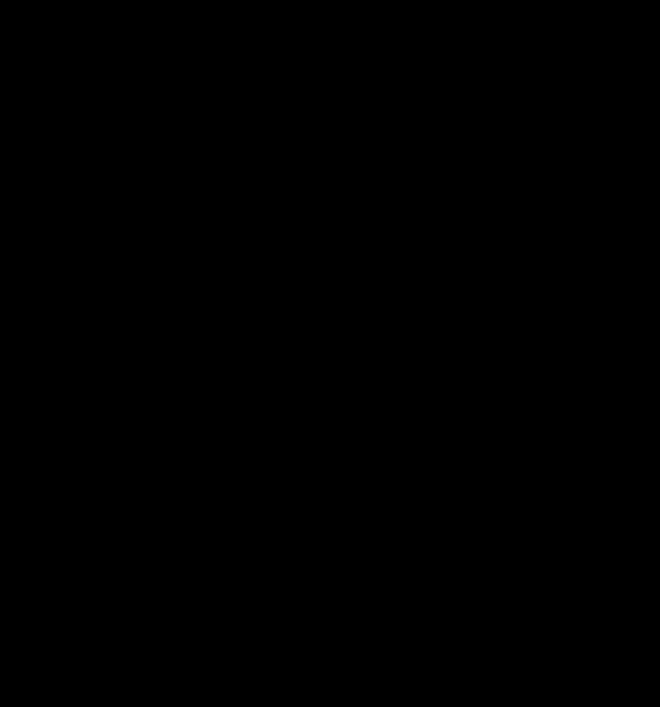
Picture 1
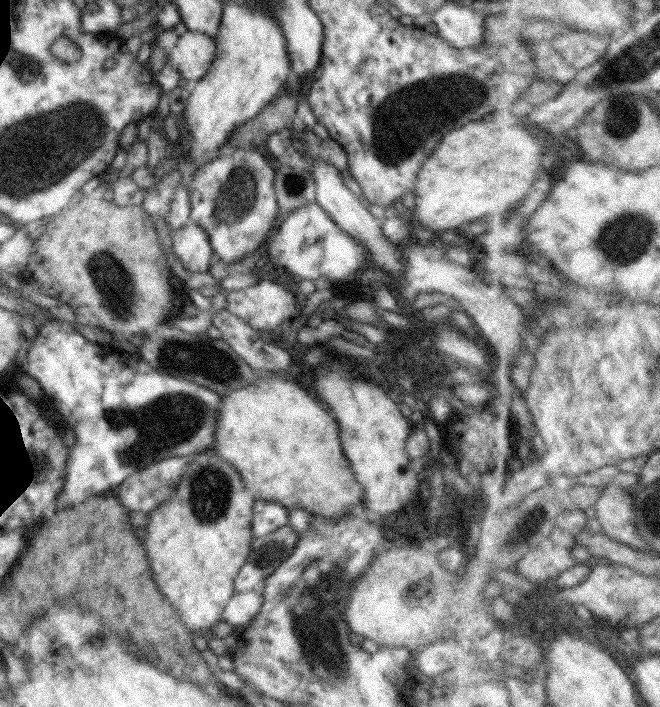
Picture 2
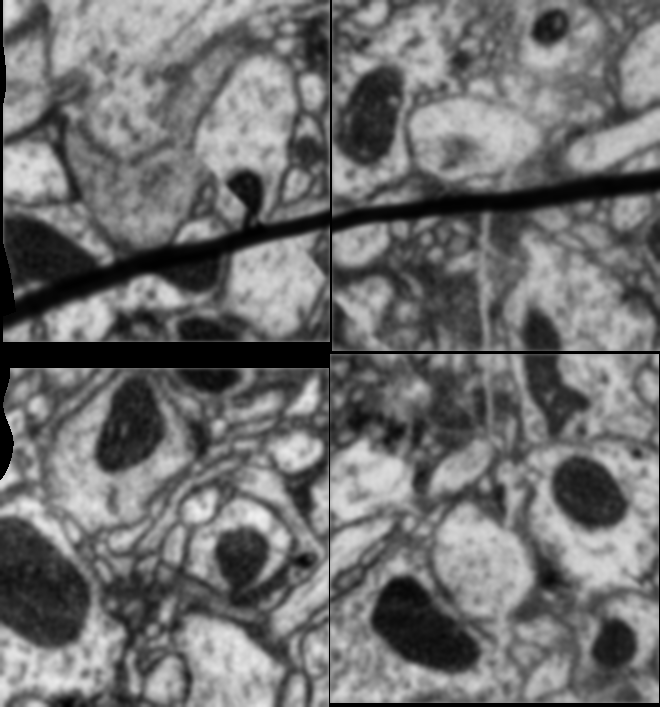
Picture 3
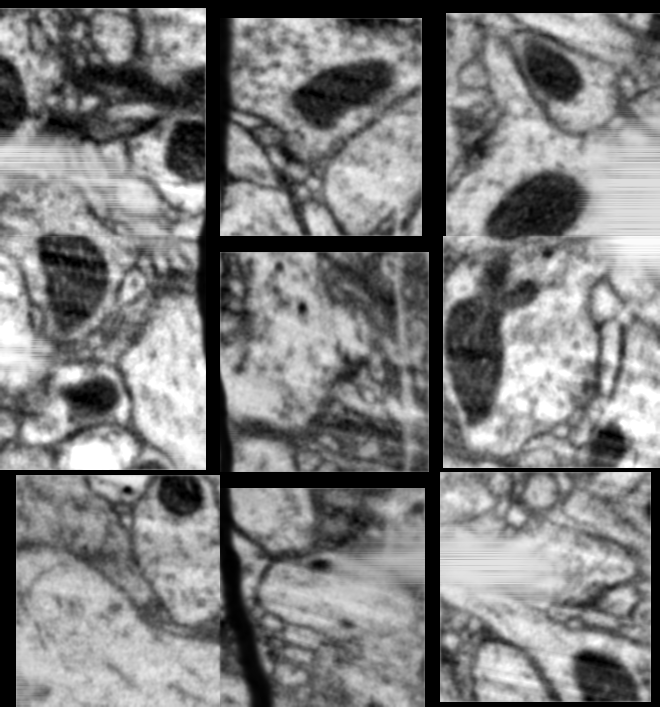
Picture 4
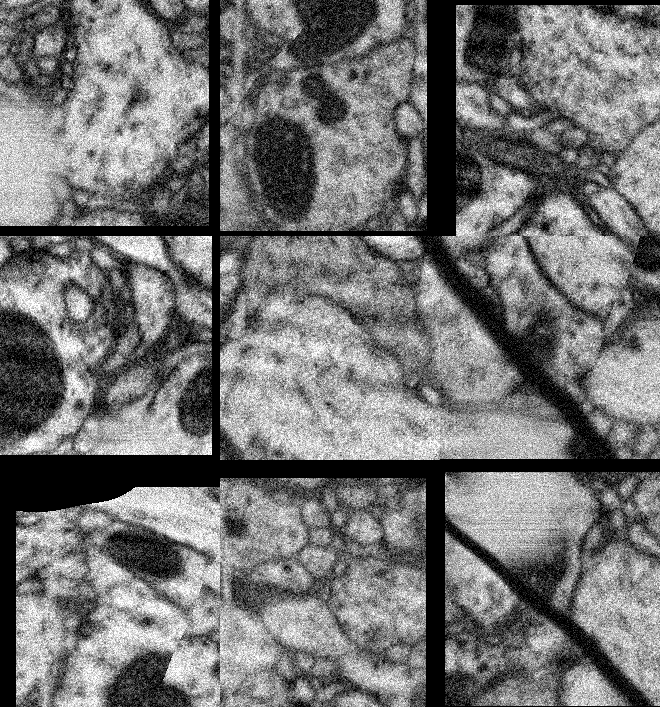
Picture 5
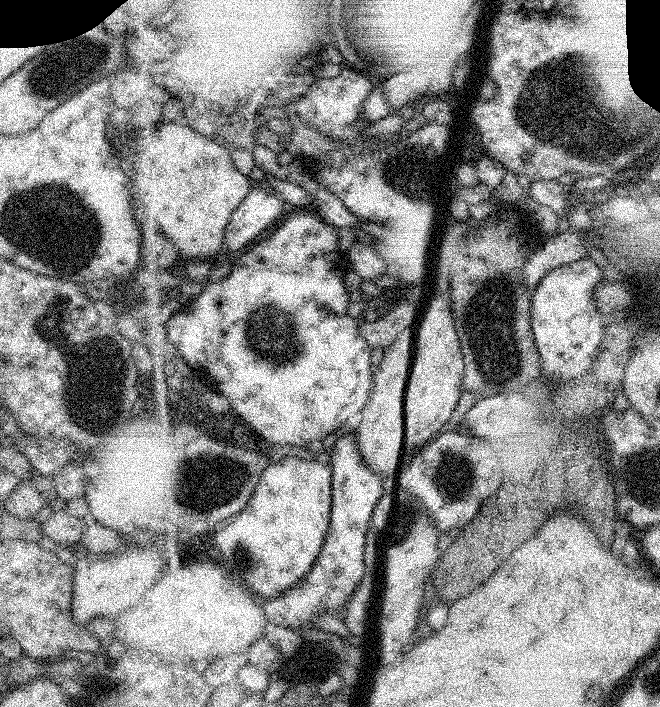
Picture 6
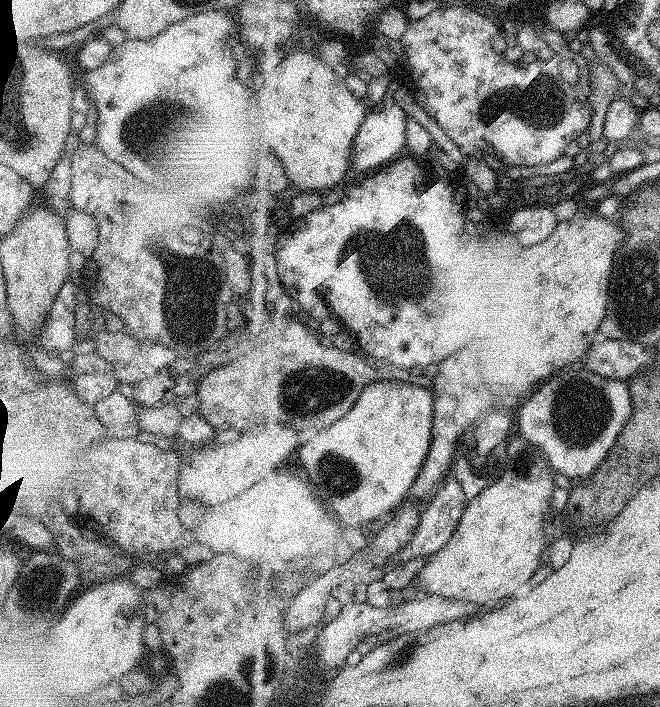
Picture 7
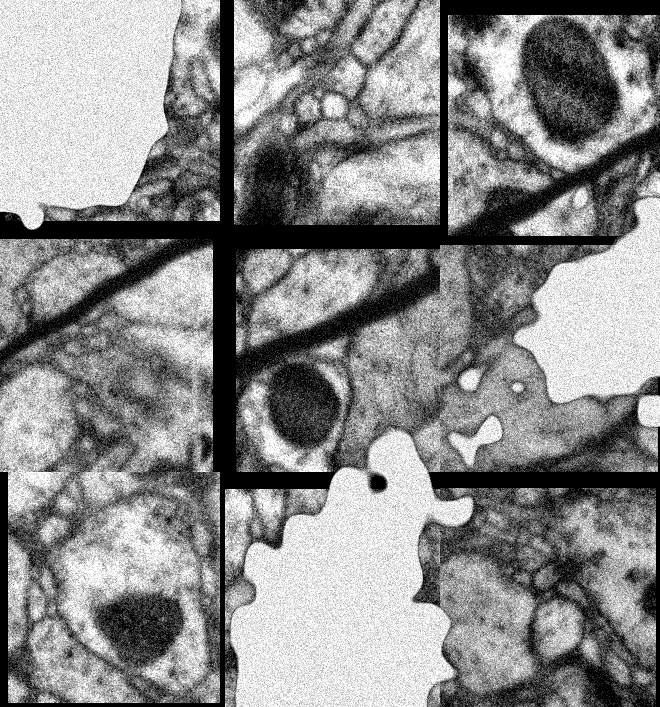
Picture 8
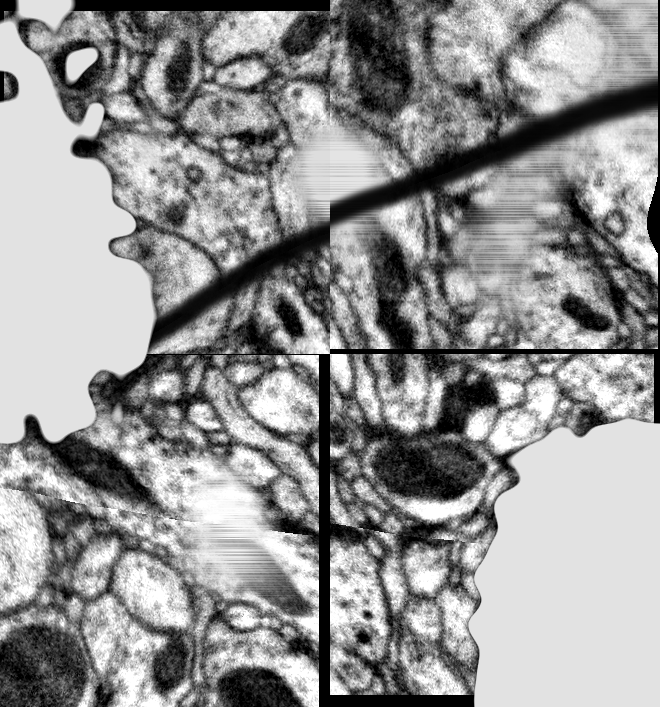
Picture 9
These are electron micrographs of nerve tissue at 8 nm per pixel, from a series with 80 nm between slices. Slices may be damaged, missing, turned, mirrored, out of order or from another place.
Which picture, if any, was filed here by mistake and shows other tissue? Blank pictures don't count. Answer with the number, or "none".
9

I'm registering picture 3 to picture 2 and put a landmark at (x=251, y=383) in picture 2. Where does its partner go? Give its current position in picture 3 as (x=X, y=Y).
(x=273, y=314)

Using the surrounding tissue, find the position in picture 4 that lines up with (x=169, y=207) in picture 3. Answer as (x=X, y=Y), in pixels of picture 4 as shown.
(x=84, y=507)

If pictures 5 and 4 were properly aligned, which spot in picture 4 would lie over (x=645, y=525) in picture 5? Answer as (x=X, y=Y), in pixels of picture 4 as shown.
(x=187, y=260)

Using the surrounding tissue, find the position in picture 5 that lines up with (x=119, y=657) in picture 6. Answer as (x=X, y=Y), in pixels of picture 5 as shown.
(x=289, y=684)

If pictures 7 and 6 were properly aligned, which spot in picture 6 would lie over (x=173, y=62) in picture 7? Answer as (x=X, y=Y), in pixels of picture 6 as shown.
(x=51, y=149)

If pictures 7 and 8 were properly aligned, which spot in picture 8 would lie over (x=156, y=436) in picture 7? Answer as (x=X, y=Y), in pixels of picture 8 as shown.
(x=100, y=245)

